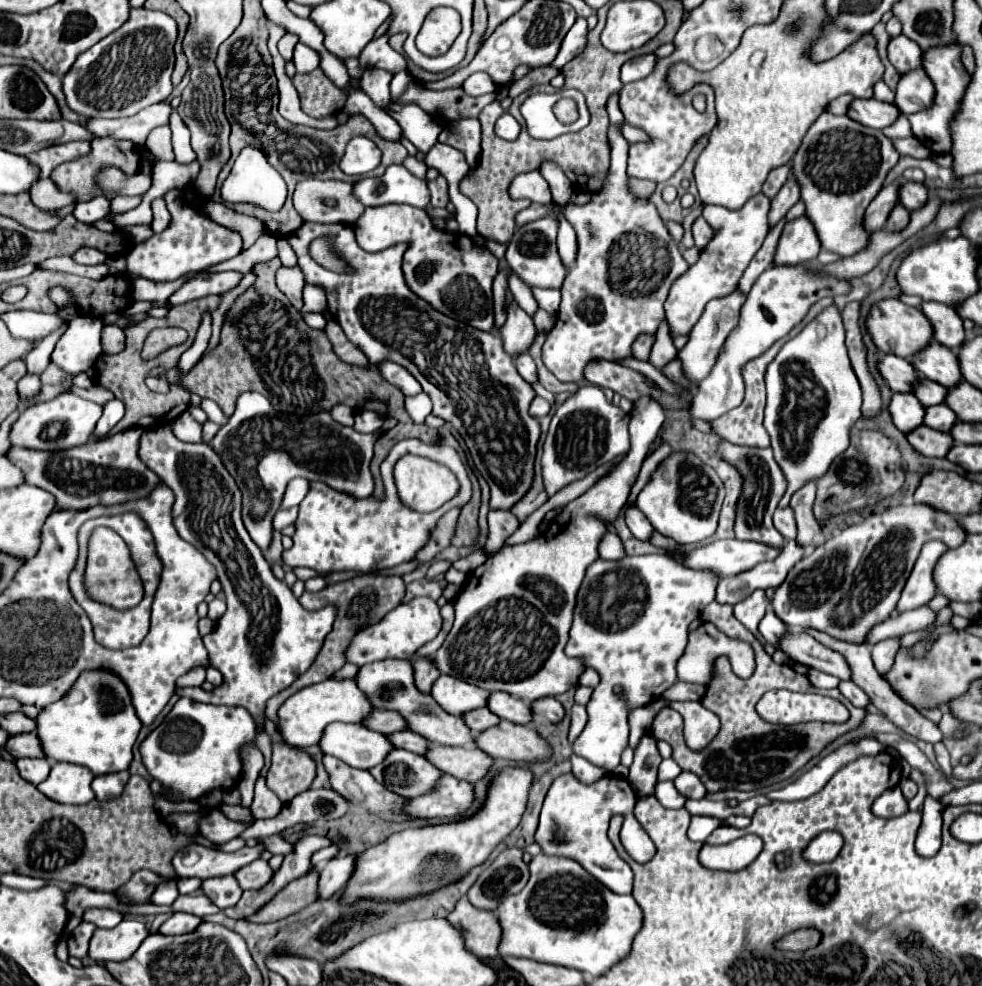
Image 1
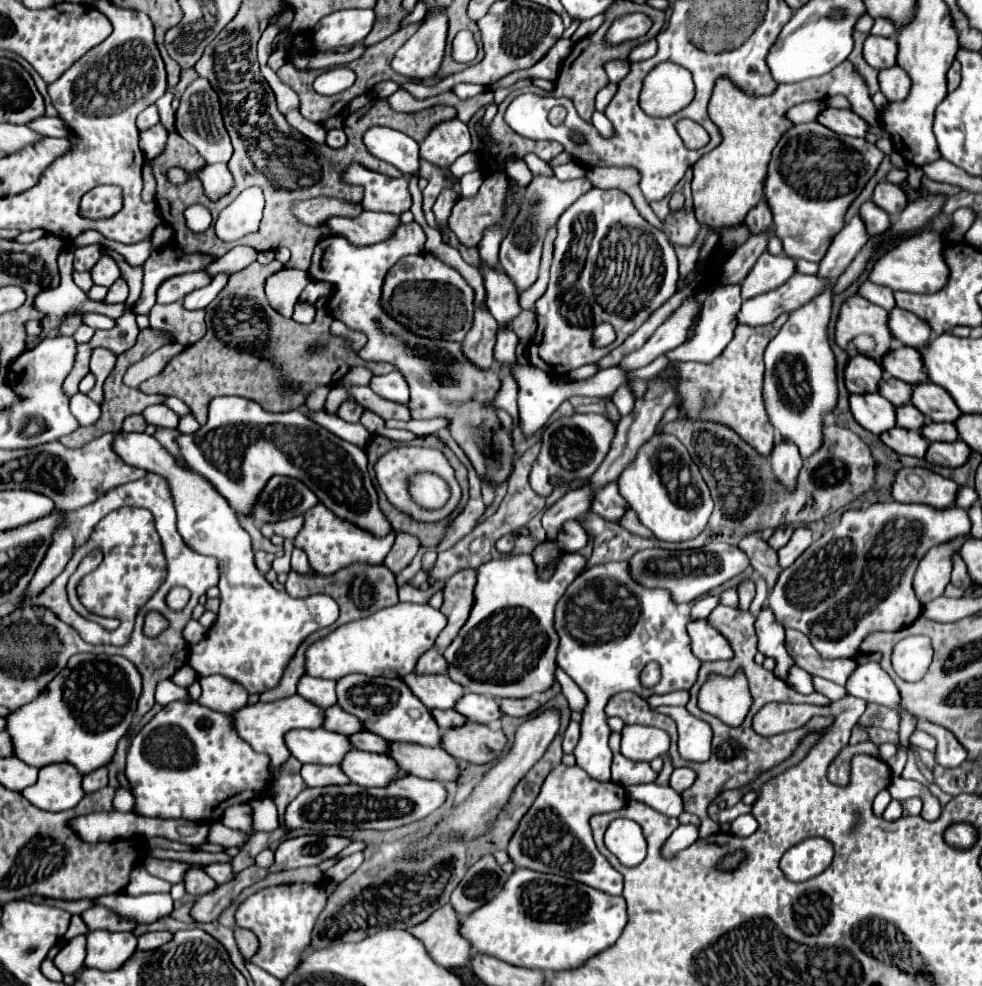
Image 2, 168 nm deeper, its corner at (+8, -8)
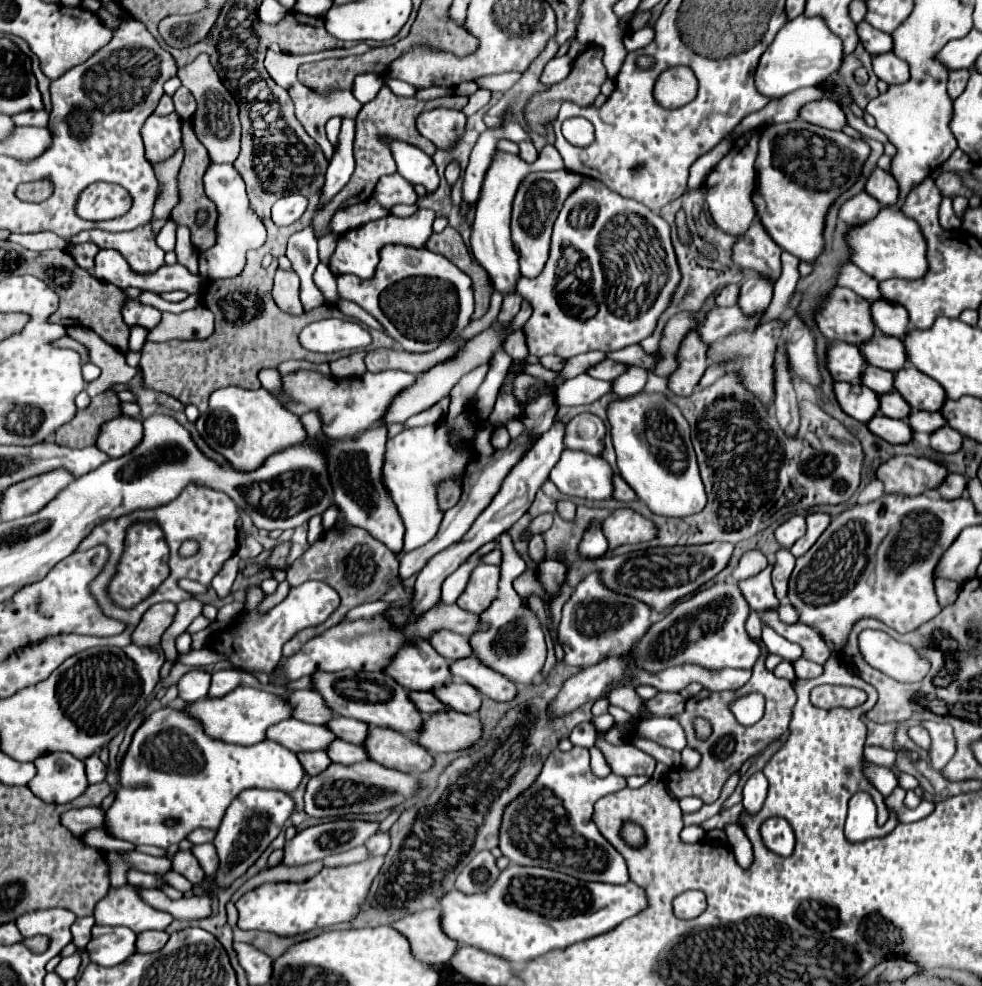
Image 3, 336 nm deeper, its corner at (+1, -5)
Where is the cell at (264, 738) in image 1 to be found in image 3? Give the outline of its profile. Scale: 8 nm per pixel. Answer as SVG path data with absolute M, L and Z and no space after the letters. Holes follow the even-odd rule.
M240 669L216 671L216 673L212 673L212 685L210 685L208 695L210 697L222 697L238 685L260 685L260 683L256 681L256 677L252 673L246 673Z

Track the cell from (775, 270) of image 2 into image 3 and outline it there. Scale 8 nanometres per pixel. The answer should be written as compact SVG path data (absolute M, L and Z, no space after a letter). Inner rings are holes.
M748 273L738 293L738 307L748 317L766 311L772 301L772 289L774 285L770 285L770 281L758 277L758 273Z

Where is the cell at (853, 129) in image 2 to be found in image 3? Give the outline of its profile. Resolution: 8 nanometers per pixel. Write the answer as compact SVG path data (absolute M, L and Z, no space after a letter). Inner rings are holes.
M818 99L818 101L810 101L806 103L798 117L806 123L824 127L824 129L842 129L846 125L846 115L842 111L842 107L834 101L828 99Z

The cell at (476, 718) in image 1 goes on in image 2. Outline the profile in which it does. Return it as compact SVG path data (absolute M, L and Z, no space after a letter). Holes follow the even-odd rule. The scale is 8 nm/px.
M447 710L447 712L431 712L433 718L437 720L441 730L449 730L449 728L459 728L467 724L467 718L455 710Z

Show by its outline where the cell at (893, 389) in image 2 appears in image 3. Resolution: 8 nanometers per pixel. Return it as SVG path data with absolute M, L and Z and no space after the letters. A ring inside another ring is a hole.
M864 365L866 369L862 371L864 375L860 377L860 381L864 385L868 385L872 391L876 393L886 393L886 391L892 391L894 389L894 375L888 373L888 371L882 371L882 369L876 369L876 367L870 367L870 365Z

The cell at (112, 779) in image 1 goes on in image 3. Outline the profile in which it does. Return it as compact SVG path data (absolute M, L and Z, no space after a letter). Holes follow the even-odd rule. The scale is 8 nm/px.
M86 757L84 765L86 765L88 783L100 783L100 781L104 781L104 777L106 777L106 765L98 757Z

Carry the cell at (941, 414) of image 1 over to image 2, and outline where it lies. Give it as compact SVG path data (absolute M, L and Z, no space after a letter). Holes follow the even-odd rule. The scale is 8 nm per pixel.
M913 404L899 406L897 408L897 420L899 420L899 426L907 428L907 430L917 430L919 432L919 428L925 426L923 412L919 412Z

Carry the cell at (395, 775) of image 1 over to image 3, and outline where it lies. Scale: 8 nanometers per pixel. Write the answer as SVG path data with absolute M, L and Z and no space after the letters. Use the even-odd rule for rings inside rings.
M336 739L328 745L326 749L328 757L334 761L334 763L342 763L342 765L352 765L354 761L364 761L366 759L366 751L358 745L352 745L352 743L346 743L342 739Z

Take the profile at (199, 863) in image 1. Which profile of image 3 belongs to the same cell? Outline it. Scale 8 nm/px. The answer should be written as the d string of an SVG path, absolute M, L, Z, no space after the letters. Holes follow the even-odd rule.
M114 851L106 855L110 865L110 885L122 887L126 883L126 873L130 869L138 869L144 873L166 873L170 871L170 859L152 857L138 851Z

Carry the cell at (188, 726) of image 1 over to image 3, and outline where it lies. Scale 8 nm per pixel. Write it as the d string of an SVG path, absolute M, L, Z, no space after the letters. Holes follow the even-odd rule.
M166 707L148 715L142 721L142 725L134 731L132 743L126 755L122 757L118 775L120 775L120 789L116 793L112 807L106 811L106 829L110 829L110 835L116 839L130 841L132 845L144 843L144 845L156 845L168 849L170 845L186 839L186 835L192 829L198 827L218 829L228 805L240 793L240 789L276 787L292 793L300 785L304 777L304 769L296 753L292 753L290 749L274 741L260 741L250 747L214 741L202 737L202 733L194 729L194 721L190 721L190 717L182 717L178 709ZM168 819L174 819L176 825L172 827L166 825Z

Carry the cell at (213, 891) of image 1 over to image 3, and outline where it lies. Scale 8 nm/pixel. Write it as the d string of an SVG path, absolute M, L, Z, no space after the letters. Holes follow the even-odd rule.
M178 851L172 857L172 871L178 871L180 875L184 875L192 885L198 885L204 879L204 871L190 851Z

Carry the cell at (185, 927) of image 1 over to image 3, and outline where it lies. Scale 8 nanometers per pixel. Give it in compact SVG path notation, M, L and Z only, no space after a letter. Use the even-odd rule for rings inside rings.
M144 931L136 939L136 951L138 953L154 953L166 945L168 937L170 935L166 931Z

